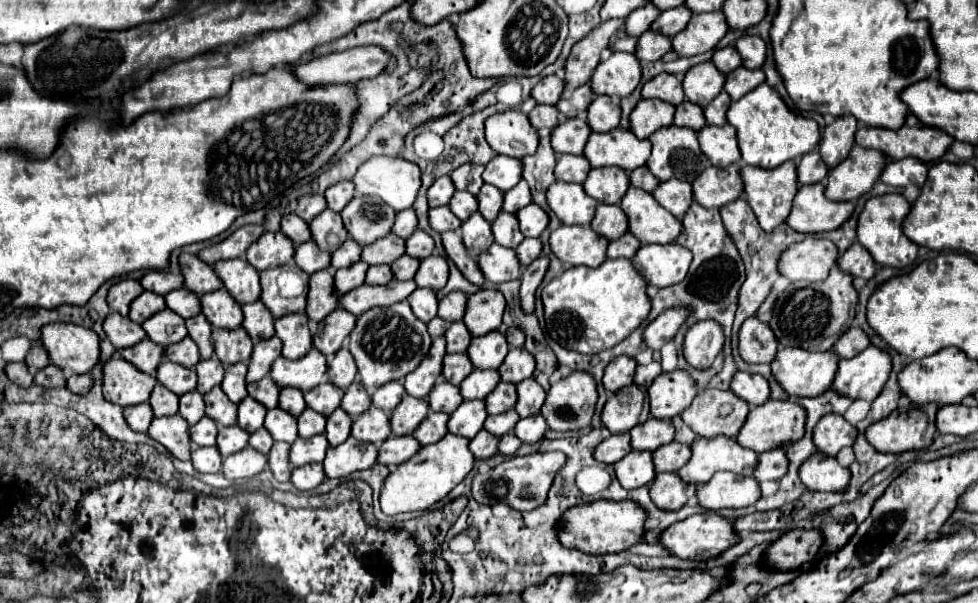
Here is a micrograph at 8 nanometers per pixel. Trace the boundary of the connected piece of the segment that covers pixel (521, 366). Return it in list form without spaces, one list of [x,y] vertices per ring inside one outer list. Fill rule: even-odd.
[[[510,348],[508,356],[504,358],[502,366],[498,368],[504,382],[520,384],[522,380],[530,378],[536,370],[536,360],[526,348]]]

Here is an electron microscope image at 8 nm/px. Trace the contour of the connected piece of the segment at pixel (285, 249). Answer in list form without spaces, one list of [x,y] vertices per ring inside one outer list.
[[[264,232],[262,238],[250,246],[250,250],[246,252],[248,262],[258,270],[268,270],[280,264],[288,264],[294,258],[294,242],[290,242],[290,238],[286,238],[286,234],[282,232]]]

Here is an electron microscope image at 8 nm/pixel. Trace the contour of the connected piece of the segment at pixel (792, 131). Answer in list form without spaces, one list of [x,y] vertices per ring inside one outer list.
[[[766,82],[754,88],[750,94],[742,96],[738,102],[732,102],[728,110],[728,122],[738,132],[738,146],[742,152],[742,162],[760,168],[776,168],[786,160],[796,160],[812,150],[816,150],[822,142],[820,128],[816,120],[804,118],[792,112],[780,94],[768,86]]]

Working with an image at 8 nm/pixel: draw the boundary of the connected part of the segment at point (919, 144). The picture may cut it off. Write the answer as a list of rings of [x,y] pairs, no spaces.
[[[908,114],[906,122],[904,122],[904,126],[900,130],[888,130],[888,128],[878,128],[878,126],[862,126],[856,132],[856,144],[858,146],[882,150],[886,156],[890,156],[894,160],[900,160],[900,158],[906,158],[906,156],[914,156],[914,158],[920,158],[922,162],[930,162],[930,160],[942,158],[948,152],[952,142],[954,140],[950,138],[950,134],[946,134],[940,128],[926,126],[914,114]]]

